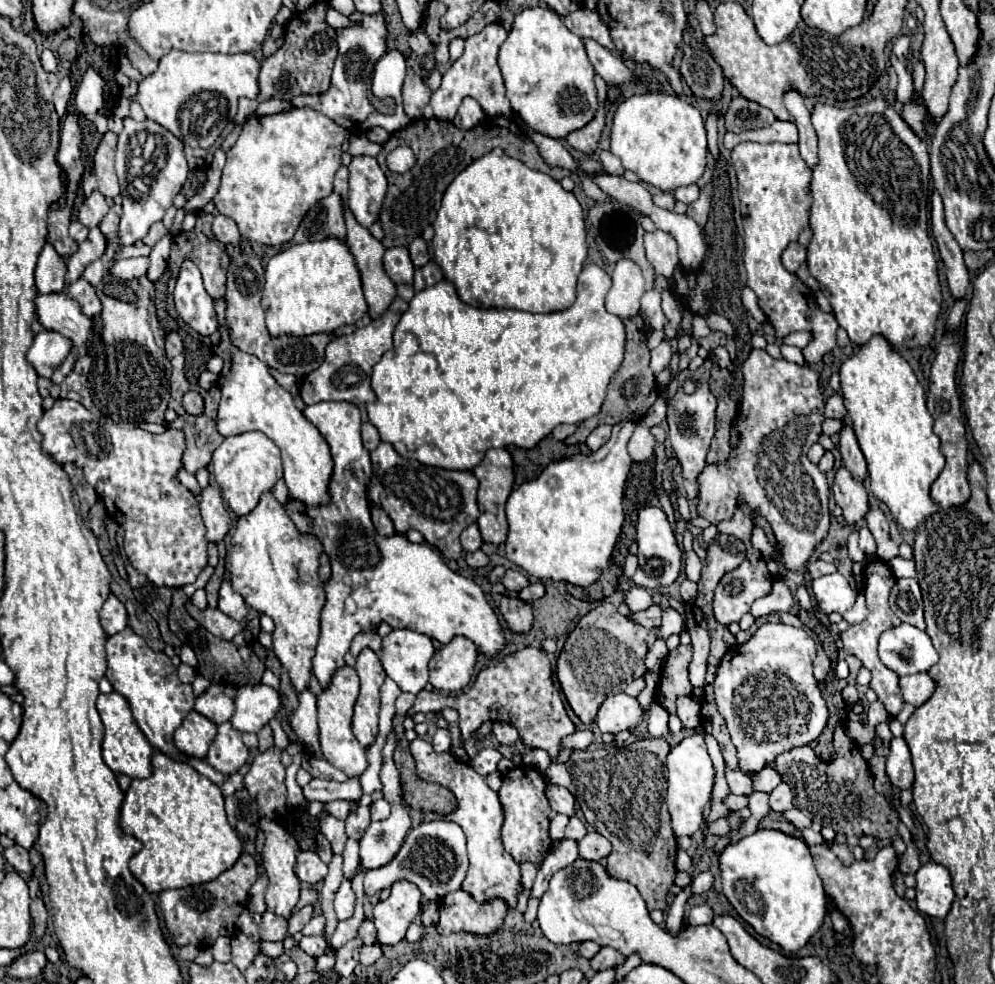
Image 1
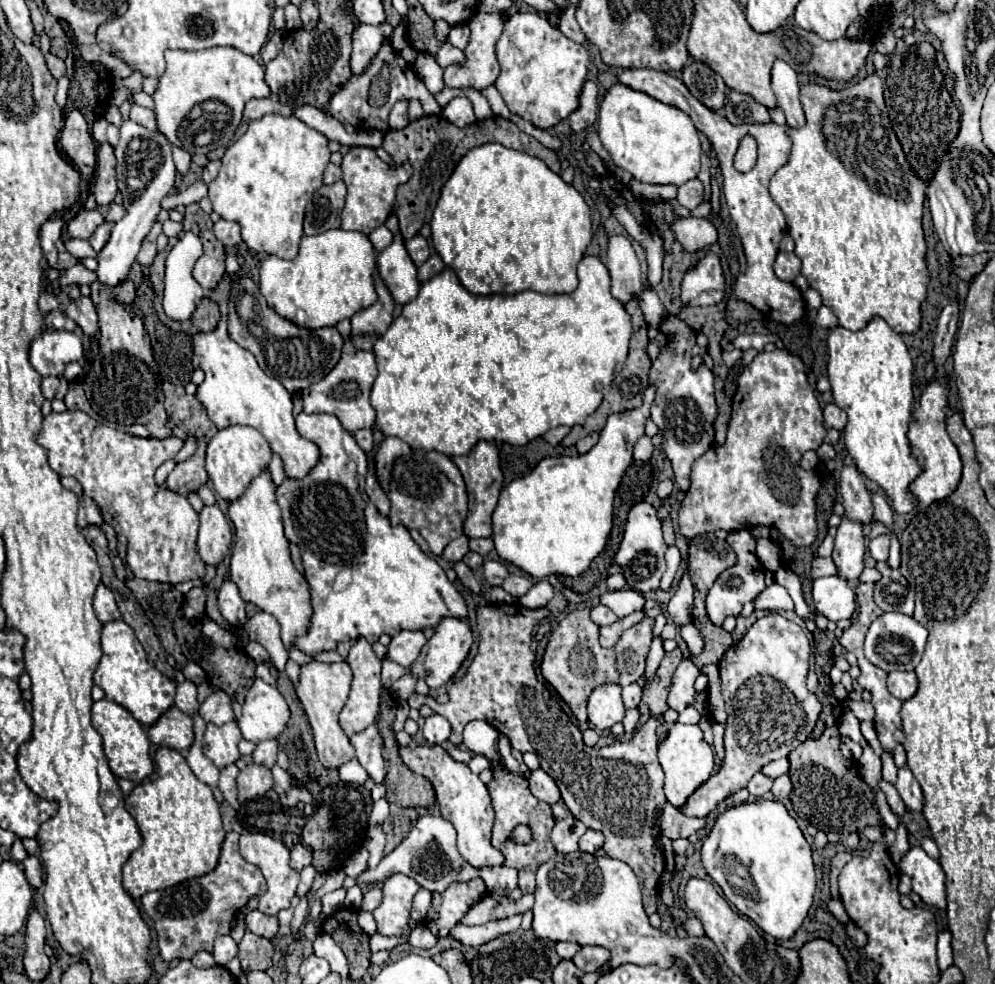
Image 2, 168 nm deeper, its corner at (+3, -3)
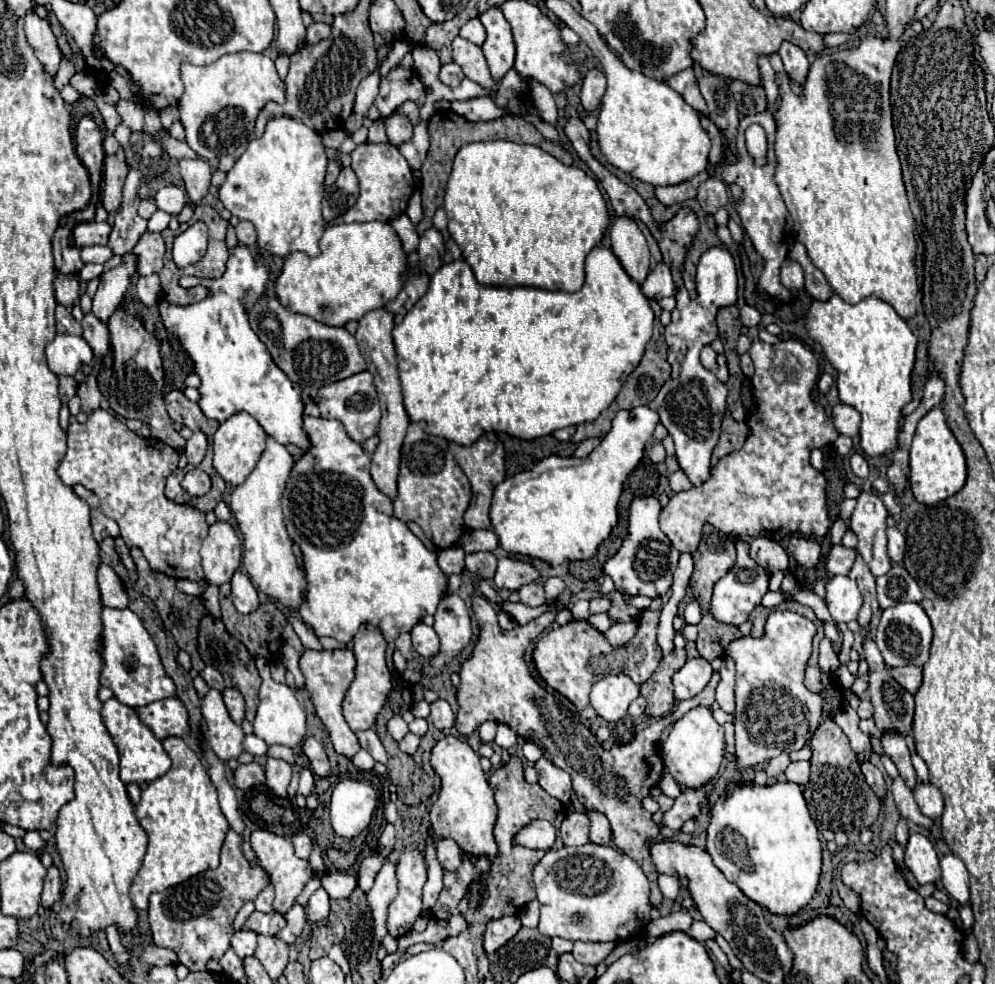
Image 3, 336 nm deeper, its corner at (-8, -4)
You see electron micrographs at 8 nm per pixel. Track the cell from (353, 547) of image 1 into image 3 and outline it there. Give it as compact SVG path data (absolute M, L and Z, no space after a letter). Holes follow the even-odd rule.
M305 416L305 422L303 422L303 428L305 432L309 434L311 438L311 444L313 448L307 450L293 466L291 470L291 476L287 480L287 488L285 488L285 494L283 494L283 514L285 514L285 524L287 524L287 532L291 536L291 540L295 544L299 544L301 552L303 552L303 568L305 568L305 574L307 574L307 582L309 582L309 588L307 588L307 594L305 594L305 602L303 602L303 608L299 610L301 614L301 620L313 630L313 634L317 638L323 638L323 636L329 636L329 638L335 638L343 644L349 644L353 640L353 636L357 634L357 630L363 626L363 624L371 624L371 626L377 626L385 640L391 644L399 634L403 632L409 632L415 624L419 624L423 620L423 616L427 614L435 614L439 602L447 596L447 574L443 574L443 570L439 568L437 564L437 554L427 550L425 544L409 530L409 526L401 520L395 518L393 514L393 502L381 494L373 480L371 480L371 474L369 474L369 468L371 468L371 458L367 456L367 452L363 450L363 446L359 442L355 442L353 438L349 438L349 434L345 432L345 426L339 422L339 420L329 420L329 418L311 418L311 416Z

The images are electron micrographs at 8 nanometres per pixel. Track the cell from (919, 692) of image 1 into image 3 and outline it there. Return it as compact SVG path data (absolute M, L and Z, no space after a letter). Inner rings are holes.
M903 666L903 668L891 668L891 676L909 692L915 694L923 682L923 670L917 666Z

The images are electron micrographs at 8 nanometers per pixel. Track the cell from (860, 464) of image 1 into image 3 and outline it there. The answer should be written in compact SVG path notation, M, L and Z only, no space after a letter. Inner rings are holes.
M857 498L857 508L849 524L849 528L859 538L859 552L863 554L873 576L883 576L891 568L891 560L887 558L887 516L889 512L881 498Z

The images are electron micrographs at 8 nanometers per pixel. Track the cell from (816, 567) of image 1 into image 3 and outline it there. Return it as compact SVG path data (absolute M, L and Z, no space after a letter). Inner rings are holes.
M833 546L827 558L827 574L837 576L837 574L849 574L851 566L855 562L855 552L847 550L845 546Z

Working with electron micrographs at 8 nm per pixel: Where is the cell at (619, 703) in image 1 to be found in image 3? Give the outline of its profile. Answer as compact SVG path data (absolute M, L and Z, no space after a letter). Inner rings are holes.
M625 674L605 676L591 688L591 706L607 722L617 722L627 714L629 704L639 696L639 686Z

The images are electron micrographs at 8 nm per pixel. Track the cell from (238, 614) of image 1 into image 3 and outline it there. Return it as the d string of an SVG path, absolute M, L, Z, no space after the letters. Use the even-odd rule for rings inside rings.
M237 572L231 578L231 600L237 608L237 612L241 612L241 614L251 614L257 610L257 606L259 606L257 588L253 586L253 582L247 574Z

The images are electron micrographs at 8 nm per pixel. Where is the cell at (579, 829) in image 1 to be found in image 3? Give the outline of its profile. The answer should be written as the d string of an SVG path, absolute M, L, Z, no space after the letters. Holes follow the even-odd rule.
M573 812L569 814L559 832L563 838L565 846L583 846L589 842L589 828L591 828L591 820L587 818L587 814L583 812Z

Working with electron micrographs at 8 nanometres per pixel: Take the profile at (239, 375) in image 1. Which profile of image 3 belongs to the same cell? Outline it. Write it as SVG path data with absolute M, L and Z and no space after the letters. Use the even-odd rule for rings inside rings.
M237 246L229 250L227 272L221 278L201 280L209 288L209 298L191 306L173 306L163 300L159 312L165 328L181 340L195 362L195 372L201 378L199 406L207 418L225 422L237 412L247 412L279 444L295 444L307 452L311 440L303 430L301 388L275 366L267 348L251 330L243 306L247 294L261 294L265 290L265 282L267 270L255 262L245 246Z

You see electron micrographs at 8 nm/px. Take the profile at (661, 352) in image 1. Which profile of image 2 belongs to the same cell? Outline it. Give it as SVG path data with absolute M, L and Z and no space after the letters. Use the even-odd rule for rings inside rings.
M654 387L646 391L646 401L640 409L610 415L604 429L600 431L600 441L588 453L576 457L546 457L532 469L532 473L514 479L500 491L500 501L492 513L492 541L500 559L514 563L538 579L544 579L552 573L578 577L588 569L590 561L604 549L608 541L612 529L614 493L624 471L632 463L632 443L644 435L652 397Z

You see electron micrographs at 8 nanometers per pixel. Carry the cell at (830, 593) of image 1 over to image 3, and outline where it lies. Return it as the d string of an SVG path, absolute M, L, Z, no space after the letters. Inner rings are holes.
M833 576L827 582L827 608L837 624L857 620L861 604L859 588L847 576Z

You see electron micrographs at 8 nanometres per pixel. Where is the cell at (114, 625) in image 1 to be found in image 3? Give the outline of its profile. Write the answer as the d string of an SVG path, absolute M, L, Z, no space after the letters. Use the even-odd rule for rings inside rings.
M101 564L99 566L99 588L101 588L101 602L107 608L127 608L127 592L119 580L119 576L107 566Z

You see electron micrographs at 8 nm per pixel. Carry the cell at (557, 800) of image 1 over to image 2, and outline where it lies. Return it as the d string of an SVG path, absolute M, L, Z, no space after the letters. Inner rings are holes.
M542 769L532 771L532 775L528 777L528 783L530 783L530 791L536 799L546 801L548 805L554 805L560 801L558 785L554 783L554 779L546 771L542 771Z

